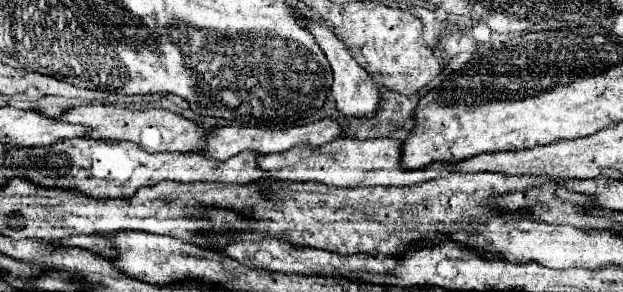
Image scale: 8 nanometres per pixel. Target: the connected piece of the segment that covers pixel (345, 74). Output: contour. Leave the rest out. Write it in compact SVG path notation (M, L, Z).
M309 20L309 22L301 22L301 26L305 26L315 38L317 38L317 44L321 46L321 50L325 52L329 64L331 64L331 70L333 70L333 86L331 86L331 96L337 104L337 112L345 118L345 120L351 120L351 118L371 118L377 108L379 108L379 88L375 84L375 80L353 60L353 56L349 54L349 50L345 48L345 44L335 36L331 34L321 22L315 22L315 20Z

